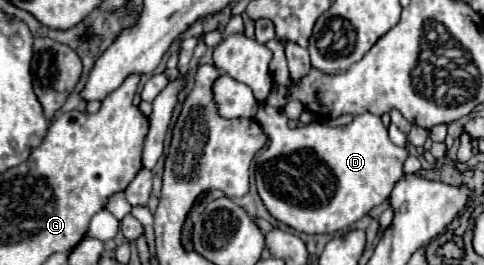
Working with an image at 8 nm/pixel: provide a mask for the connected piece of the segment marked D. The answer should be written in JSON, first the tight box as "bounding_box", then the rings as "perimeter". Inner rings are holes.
{"bounding_box":[256,104,408,234],"perimeter":[[[260,104],[256,122],[268,134],[268,148],[256,154],[256,186],[266,210],[278,222],[290,226],[292,230],[304,234],[334,234],[348,228],[362,216],[366,216],[374,206],[388,200],[394,184],[404,176],[402,164],[408,156],[404,148],[398,148],[388,138],[388,130],[380,116],[370,112],[354,116],[346,126],[328,126],[320,122],[310,122],[308,126],[288,128],[288,118],[282,110]]]}

